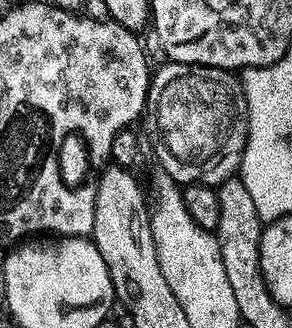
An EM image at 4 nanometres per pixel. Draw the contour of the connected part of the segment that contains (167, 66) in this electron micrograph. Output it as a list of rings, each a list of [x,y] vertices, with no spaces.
[[[164,62],[160,69],[151,73],[148,81],[148,100],[144,104],[142,113],[142,124],[148,127],[148,140],[152,143],[152,152],[156,155],[156,160],[160,163],[160,168],[164,171],[163,175],[167,179],[183,186],[185,184],[210,184],[219,186],[240,171],[240,160],[244,156],[244,147],[248,141],[248,107],[246,106],[246,94],[244,93],[243,83],[236,80],[231,71],[226,68],[209,68],[201,64],[174,64]]]

